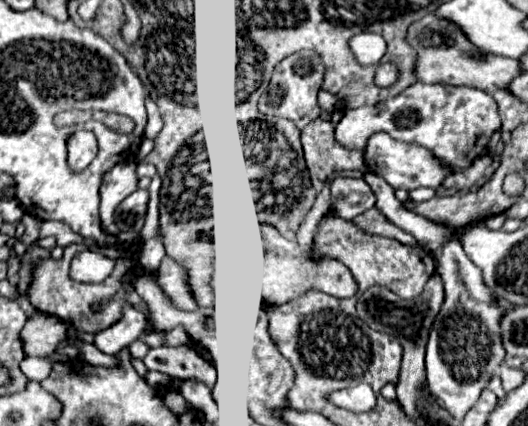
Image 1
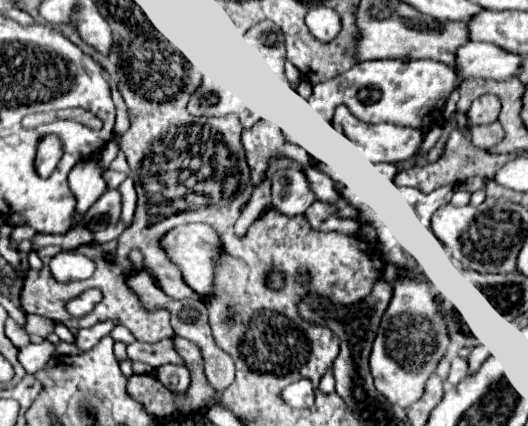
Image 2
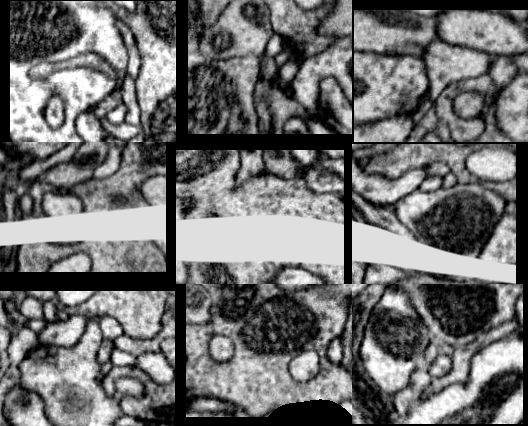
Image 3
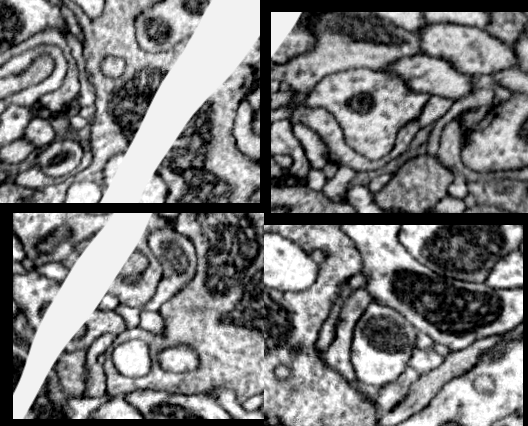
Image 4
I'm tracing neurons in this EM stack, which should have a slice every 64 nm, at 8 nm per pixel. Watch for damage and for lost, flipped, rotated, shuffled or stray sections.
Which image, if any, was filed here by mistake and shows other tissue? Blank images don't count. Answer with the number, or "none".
none

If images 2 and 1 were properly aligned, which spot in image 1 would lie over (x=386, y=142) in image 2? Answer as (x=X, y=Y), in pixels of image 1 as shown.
(x=424, y=169)

